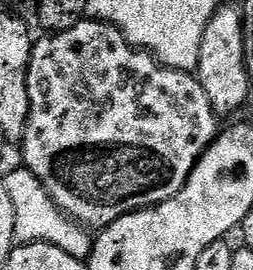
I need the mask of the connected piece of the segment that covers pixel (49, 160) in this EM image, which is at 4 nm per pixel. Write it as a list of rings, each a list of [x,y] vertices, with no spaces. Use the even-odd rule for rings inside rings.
[[[83,20],[75,24],[75,28],[49,32],[41,37],[45,38],[38,37],[34,41],[27,72],[27,96],[31,96],[31,112],[27,116],[27,132],[19,143],[21,154],[25,157],[24,169],[31,171],[43,184],[43,188],[53,198],[53,203],[64,214],[68,214],[74,222],[86,228],[104,228],[129,213],[146,210],[171,200],[187,184],[197,161],[219,135],[219,115],[211,108],[211,100],[207,100],[207,92],[203,92],[203,84],[199,84],[196,73],[164,66],[149,51],[138,50],[128,42],[119,27],[112,26],[110,22]]]

